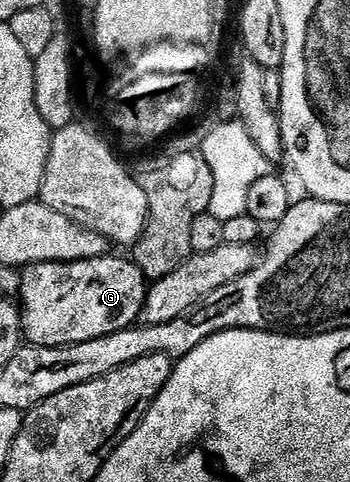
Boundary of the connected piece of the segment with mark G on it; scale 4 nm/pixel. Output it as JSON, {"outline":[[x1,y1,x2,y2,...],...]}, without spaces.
{"outline":[[115,254,78,262,46,262,30,264,20,272,18,303,22,309,22,336,37,348,61,348,71,344,90,342,123,328,131,328,140,319,144,296,149,285,142,270,131,259,119,260]]}

